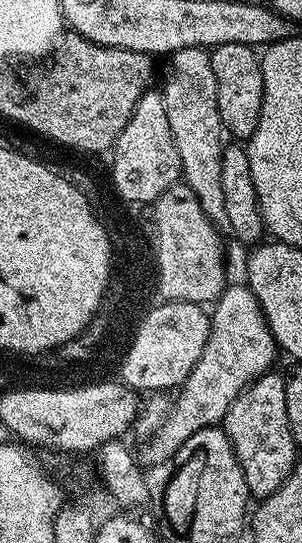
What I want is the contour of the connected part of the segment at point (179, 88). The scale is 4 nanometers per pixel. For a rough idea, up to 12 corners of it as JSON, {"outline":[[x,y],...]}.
{"outline":[[203,47],[173,53],[162,85],[183,183],[217,231],[224,129]]}

